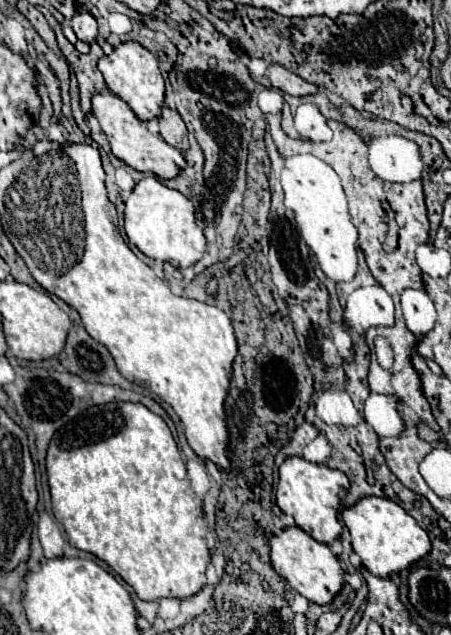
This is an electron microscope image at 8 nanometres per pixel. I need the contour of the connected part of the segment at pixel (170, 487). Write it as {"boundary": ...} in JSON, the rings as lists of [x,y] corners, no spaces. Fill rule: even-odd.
{"boundary":[[[111,402],[111,404],[103,404],[103,406],[91,406],[85,412],[81,412],[73,422],[69,422],[67,426],[63,426],[61,430],[57,430],[53,434],[46,455],[46,470],[53,516],[65,526],[71,546],[91,552],[97,558],[101,558],[103,562],[107,562],[137,592],[137,596],[141,600],[159,600],[159,598],[181,598],[183,600],[183,598],[197,594],[205,586],[205,570],[209,564],[207,524],[203,520],[201,506],[191,490],[181,452],[177,450],[173,434],[161,416],[153,414],[143,404],[133,404],[133,402]]]}

